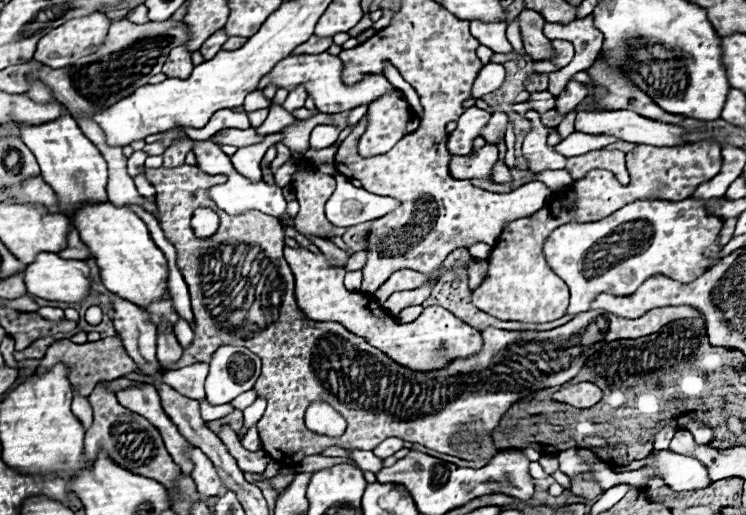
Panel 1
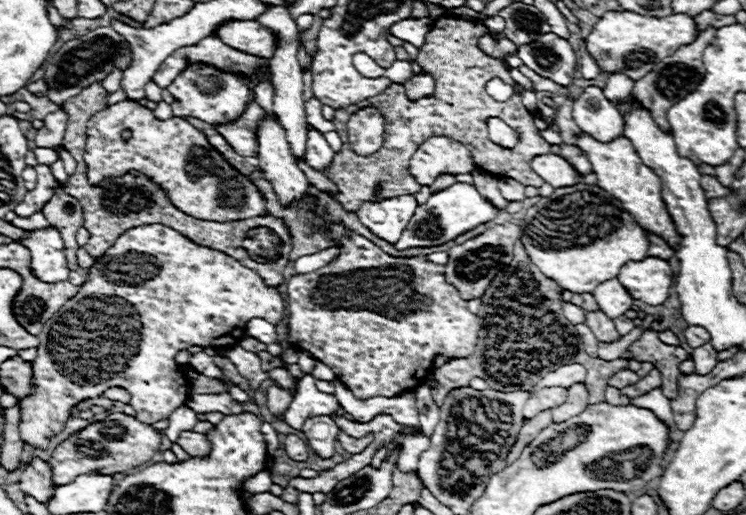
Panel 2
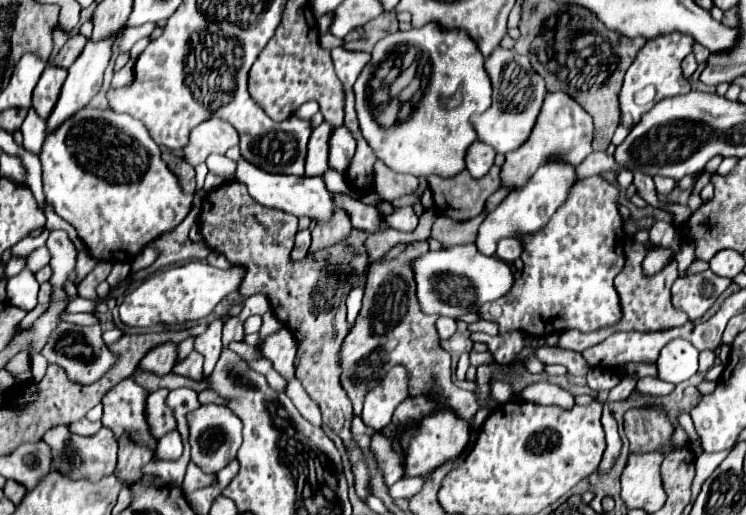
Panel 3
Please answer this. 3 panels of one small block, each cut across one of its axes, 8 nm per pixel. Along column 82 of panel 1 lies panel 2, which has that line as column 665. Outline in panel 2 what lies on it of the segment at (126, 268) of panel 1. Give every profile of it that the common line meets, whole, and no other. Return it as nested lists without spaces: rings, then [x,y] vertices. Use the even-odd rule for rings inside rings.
[[[582,132],[576,140],[576,146],[580,146],[584,150],[584,154],[588,154],[592,172],[598,176],[598,186],[602,190],[608,190],[608,194],[612,194],[616,200],[620,200],[622,208],[628,210],[628,214],[632,214],[632,218],[636,218],[640,228],[664,238],[672,248],[680,246],[680,234],[676,232],[672,216],[668,214],[666,204],[660,196],[660,190],[662,190],[660,176],[652,168],[642,164],[642,160],[638,158],[636,150],[628,138],[620,136],[614,142],[604,144],[604,142],[596,142],[592,136]]]

